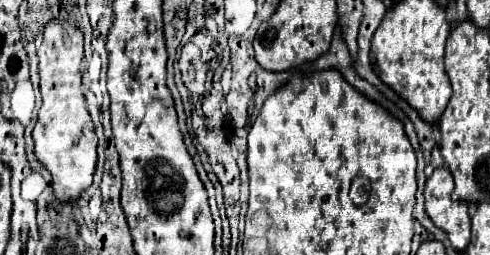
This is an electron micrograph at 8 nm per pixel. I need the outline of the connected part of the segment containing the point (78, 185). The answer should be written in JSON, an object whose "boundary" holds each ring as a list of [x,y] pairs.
{"boundary":[[[51,19],[45,25],[43,43],[37,47],[43,105],[33,129],[35,155],[53,175],[53,191],[59,199],[77,199],[93,181],[97,163],[97,135],[81,91],[83,33],[65,19]]]}

